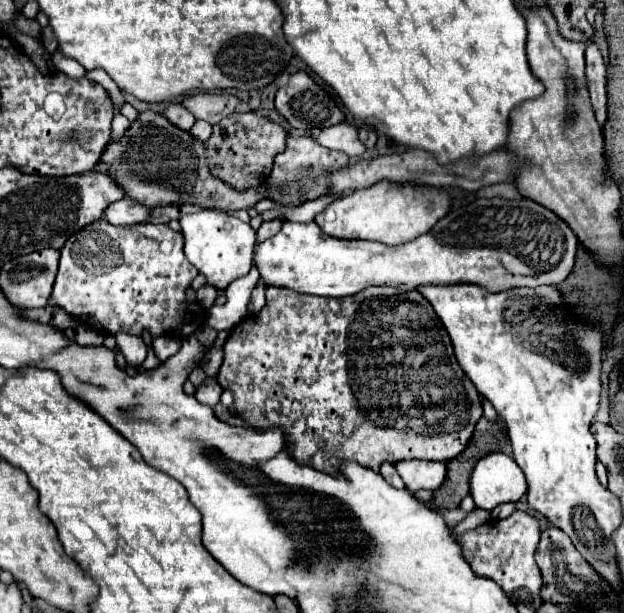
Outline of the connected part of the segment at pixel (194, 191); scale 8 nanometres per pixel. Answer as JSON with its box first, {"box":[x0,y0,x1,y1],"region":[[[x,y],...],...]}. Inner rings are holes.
{"box":[98,111,268,211],"region":[[[154,111],[140,113],[140,119],[132,123],[120,143],[108,143],[98,169],[112,175],[126,189],[128,197],[144,203],[150,209],[158,205],[192,203],[204,209],[208,207],[234,211],[250,209],[260,199],[268,197],[266,183],[260,183],[258,187],[246,191],[220,191],[220,185],[216,185],[216,179],[210,175],[208,165],[204,163],[204,143],[196,141],[188,131],[174,127],[166,117]]]}

